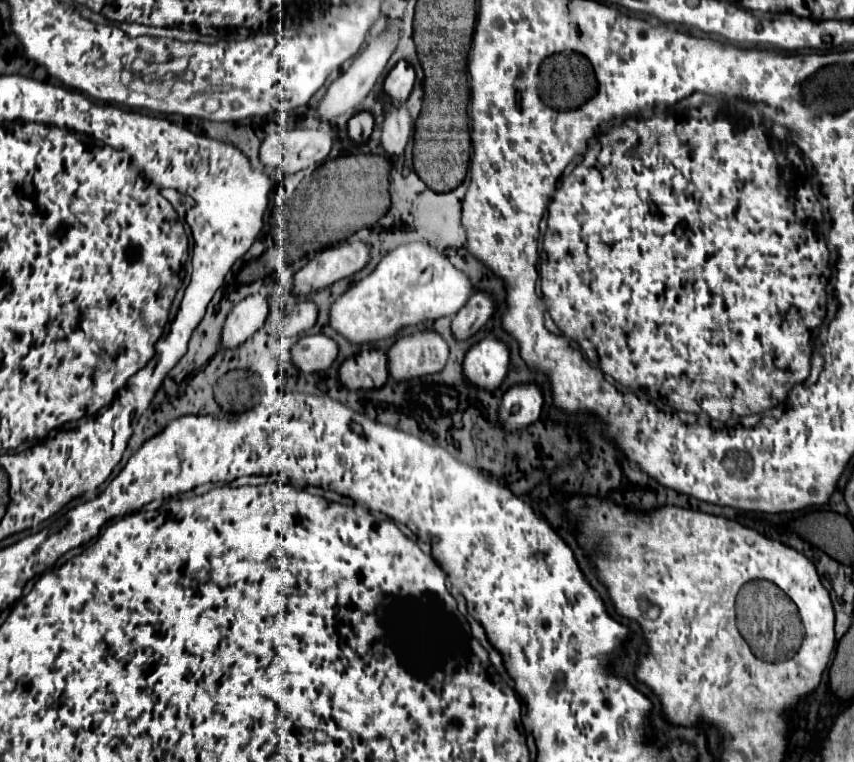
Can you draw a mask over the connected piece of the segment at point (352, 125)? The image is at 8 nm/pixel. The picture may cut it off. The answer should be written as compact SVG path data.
M359 111L349 119L349 137L355 143L367 141L371 131L373 131L373 115L369 111Z

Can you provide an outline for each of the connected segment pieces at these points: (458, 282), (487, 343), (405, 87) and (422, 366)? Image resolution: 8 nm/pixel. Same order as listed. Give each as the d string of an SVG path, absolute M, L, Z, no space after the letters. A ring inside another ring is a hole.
M429 241L399 245L381 259L371 275L349 287L331 307L331 327L353 343L377 341L393 335L401 327L455 315L473 293L471 279L457 269L443 251ZM417 295L417 311L415 311Z
M485 337L475 343L465 357L465 377L483 389L495 389L501 385L509 369L509 347L497 337Z
M399 61L385 79L385 93L393 103L401 103L409 97L415 83L415 69L407 61Z
M425 329L399 337L387 355L389 375L397 381L407 381L441 371L449 359L449 345L437 331Z

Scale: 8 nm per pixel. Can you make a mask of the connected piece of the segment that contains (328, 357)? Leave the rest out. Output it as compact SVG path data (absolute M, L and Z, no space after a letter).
M321 333L299 339L291 349L295 365L307 373L329 369L331 363L337 359L337 353L339 345L331 337Z

